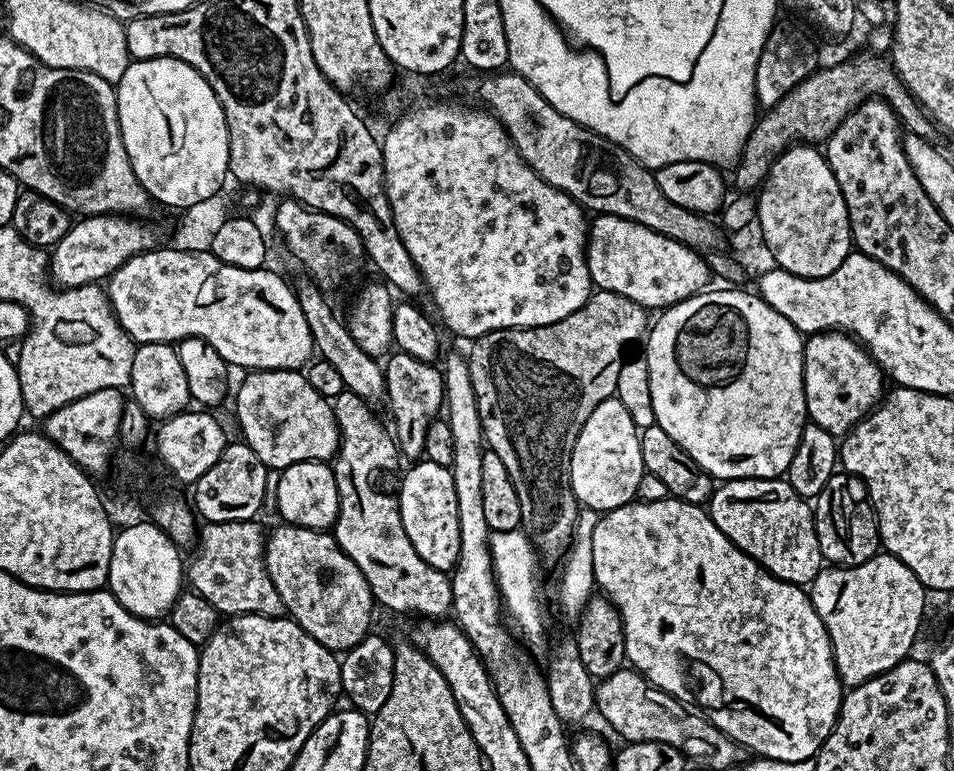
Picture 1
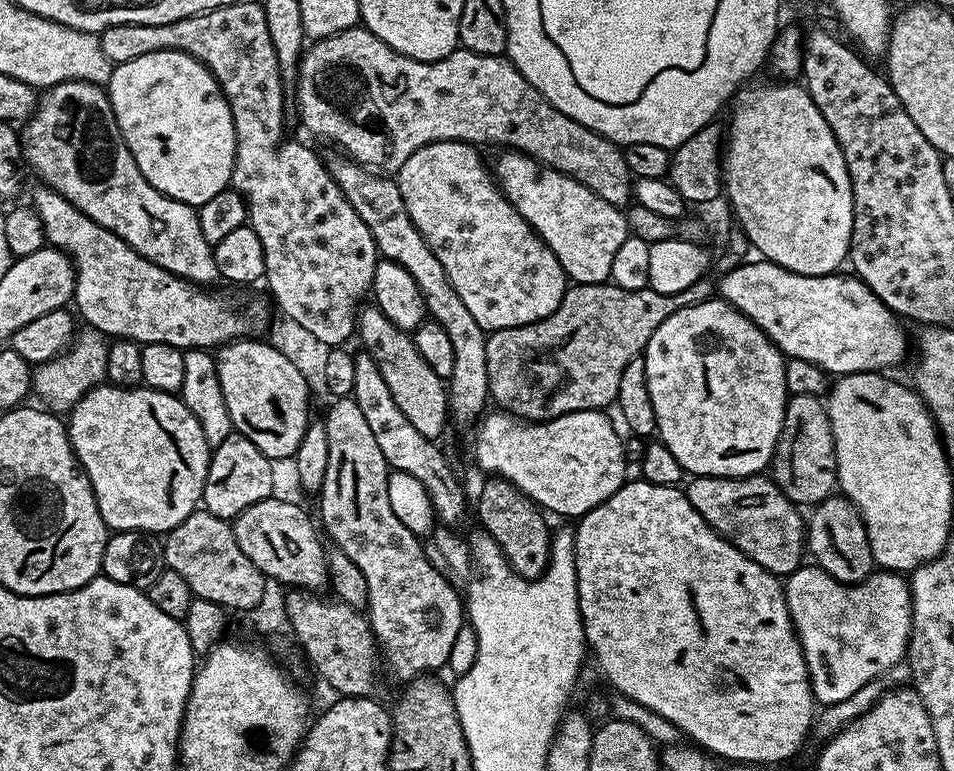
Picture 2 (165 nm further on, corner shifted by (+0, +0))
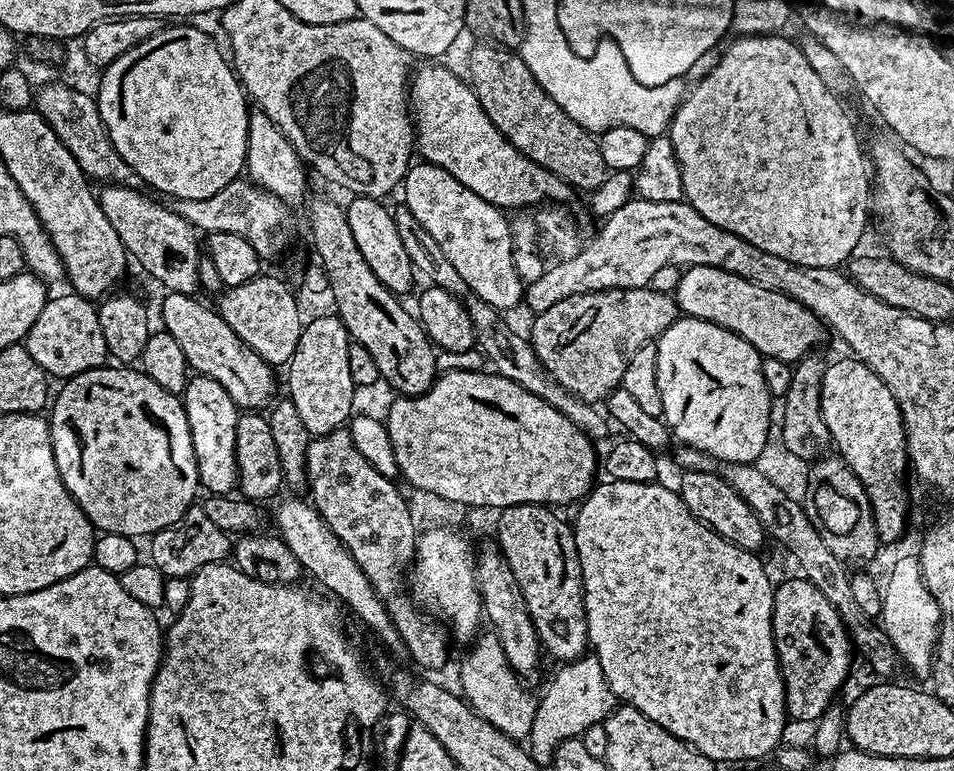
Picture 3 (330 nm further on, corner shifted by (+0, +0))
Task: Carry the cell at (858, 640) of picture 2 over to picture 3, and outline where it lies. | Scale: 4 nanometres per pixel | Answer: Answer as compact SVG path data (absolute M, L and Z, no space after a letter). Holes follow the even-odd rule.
M805 578L784 580L775 585L772 598L772 637L776 657L780 663L780 676L784 679L784 707L787 715L796 720L816 722L833 703L836 691L848 676L854 647L849 632L839 617L838 610Z

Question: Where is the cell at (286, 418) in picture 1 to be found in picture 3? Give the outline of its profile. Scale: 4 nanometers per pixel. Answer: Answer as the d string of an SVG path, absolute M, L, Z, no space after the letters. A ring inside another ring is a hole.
M168 292L160 304L160 320L163 331L168 332L182 346L186 362L193 373L214 378L230 398L234 398L237 409L264 410L277 399L276 376L273 365L267 364L226 322L215 307L207 308L195 295L186 292Z

